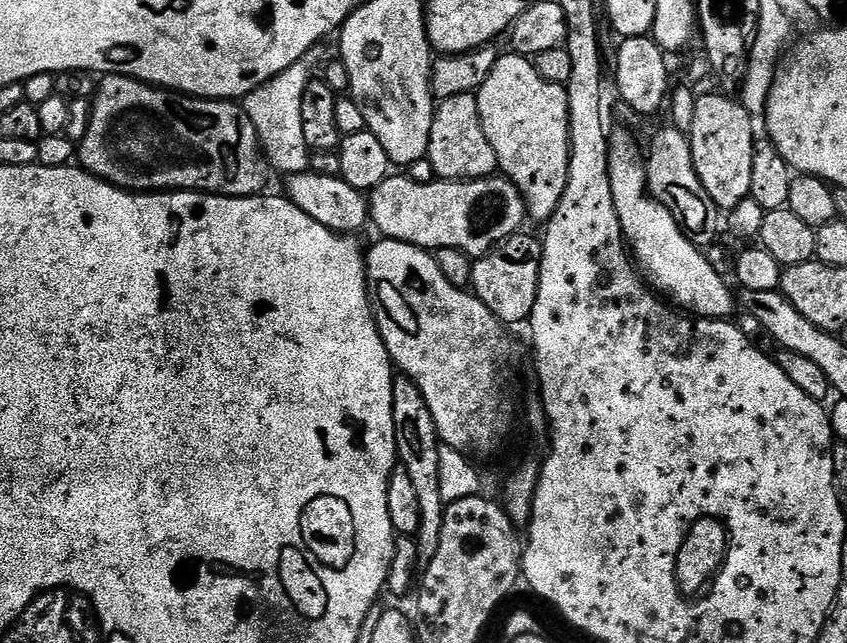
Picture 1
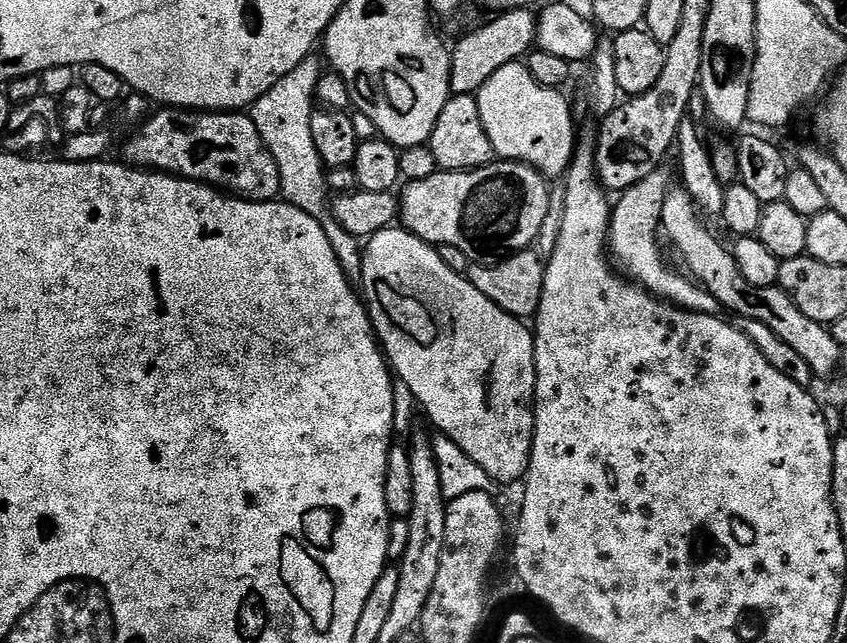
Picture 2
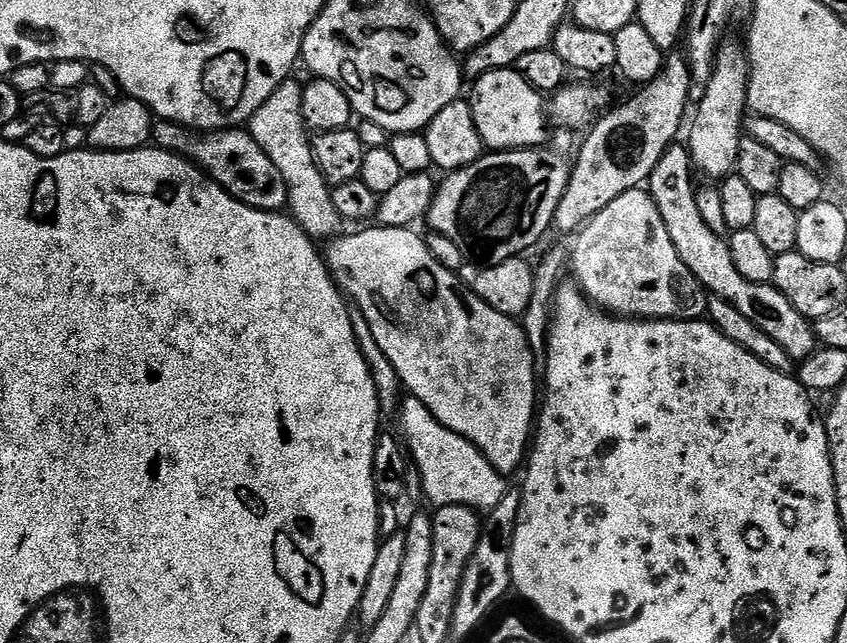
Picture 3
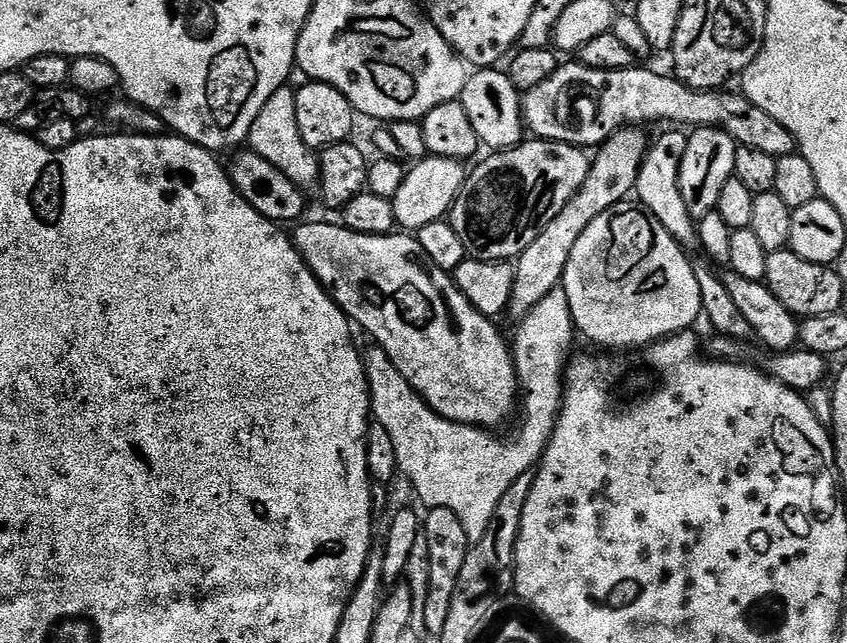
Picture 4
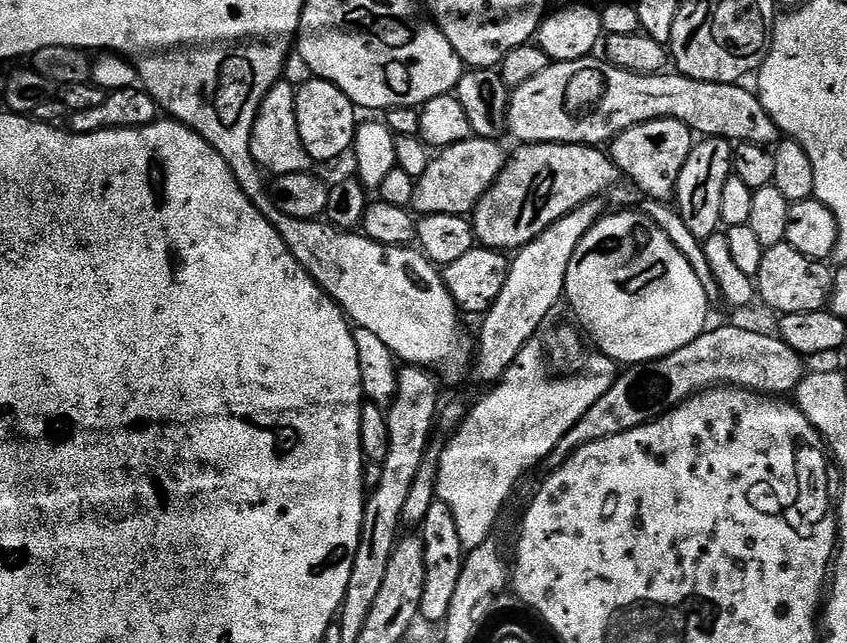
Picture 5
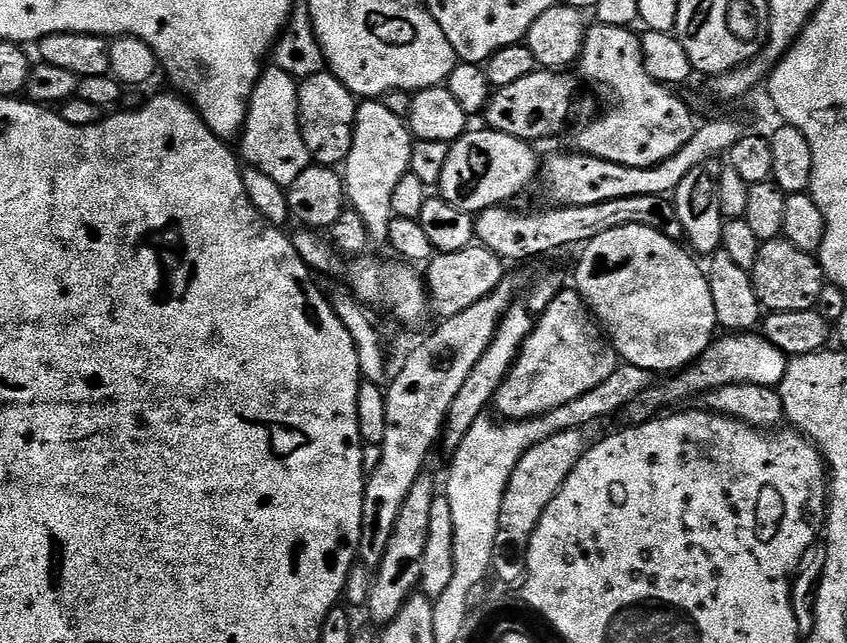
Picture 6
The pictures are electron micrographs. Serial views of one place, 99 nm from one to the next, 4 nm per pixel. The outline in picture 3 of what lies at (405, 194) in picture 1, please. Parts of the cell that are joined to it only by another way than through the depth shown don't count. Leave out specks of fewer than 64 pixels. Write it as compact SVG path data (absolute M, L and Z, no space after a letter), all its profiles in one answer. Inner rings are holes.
M541 146L519 150L492 150L470 166L447 173L443 177L445 180L439 181L436 197L432 199L426 217L429 229L450 238L450 242L463 250L469 261L481 266L524 256L527 248L534 247L543 238L544 231L553 227L558 202L562 202L562 194L566 194L566 186L572 173L569 161L564 161L550 149L551 147Z

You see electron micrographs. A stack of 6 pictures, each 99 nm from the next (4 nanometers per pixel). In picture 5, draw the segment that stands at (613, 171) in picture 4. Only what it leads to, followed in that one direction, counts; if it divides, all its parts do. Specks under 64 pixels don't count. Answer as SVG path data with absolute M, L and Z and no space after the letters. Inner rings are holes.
M600 198L588 200L582 206L570 210L570 214L558 218L558 222L554 222L549 228L542 230L542 234L538 234L538 238L531 240L527 246L519 249L511 257L506 286L502 286L502 294L498 294L498 298L482 316L484 325L480 328L480 344L478 340L478 347L474 352L474 363L470 368L471 375L476 375L478 383L492 386L499 382L514 362L514 358L518 358L518 350L522 350L522 346L526 346L526 342L537 339L539 332L536 331L543 326L544 319L555 310L559 300L565 299L566 272L569 269L574 250L577 249L583 236L605 215L604 202Z

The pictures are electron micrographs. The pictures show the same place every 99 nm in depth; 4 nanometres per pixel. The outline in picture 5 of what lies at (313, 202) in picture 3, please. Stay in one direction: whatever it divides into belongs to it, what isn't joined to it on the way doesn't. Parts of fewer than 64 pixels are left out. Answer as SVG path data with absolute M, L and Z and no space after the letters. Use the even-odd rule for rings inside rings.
M299 54L289 55L284 64L283 81L275 84L260 104L256 121L252 127L252 156L261 169L272 174L285 172L306 172L310 168L310 159L298 132L298 121L295 118L295 98L297 87L313 77L306 62Z

